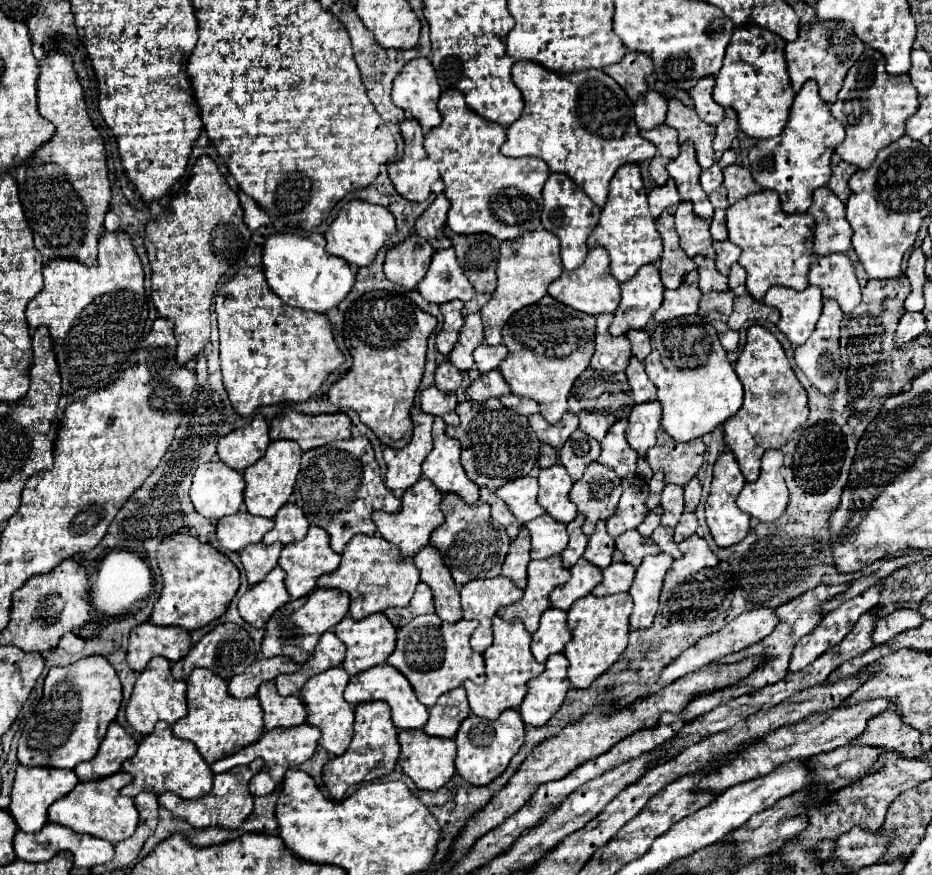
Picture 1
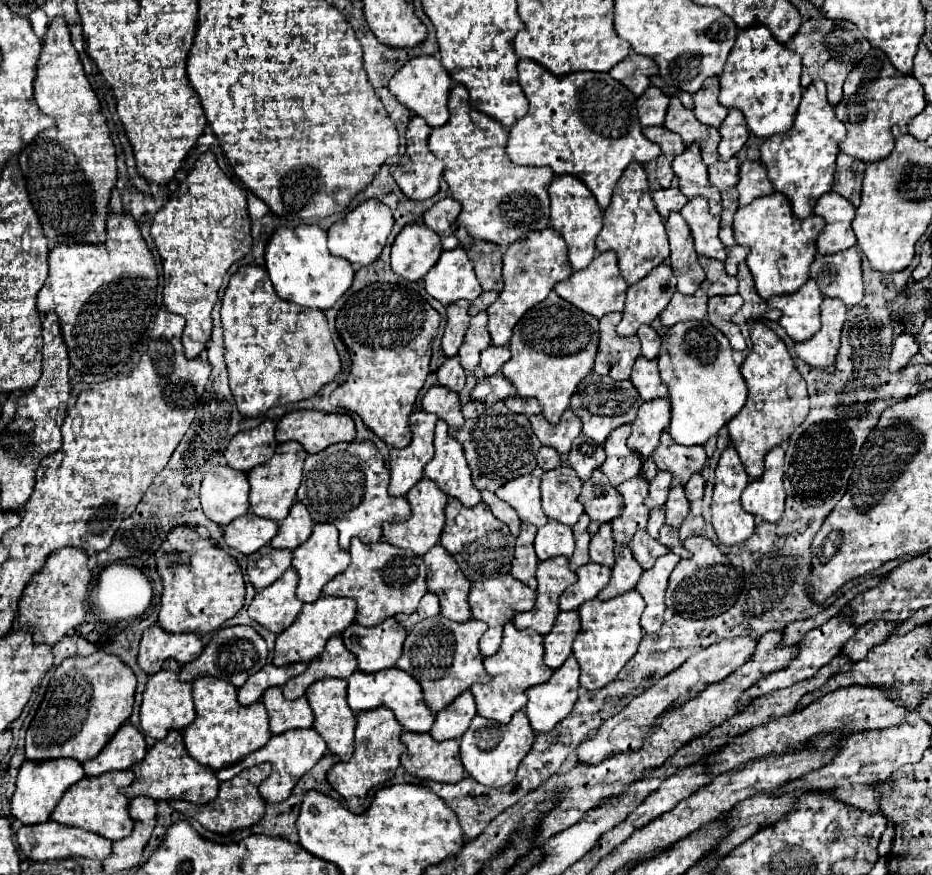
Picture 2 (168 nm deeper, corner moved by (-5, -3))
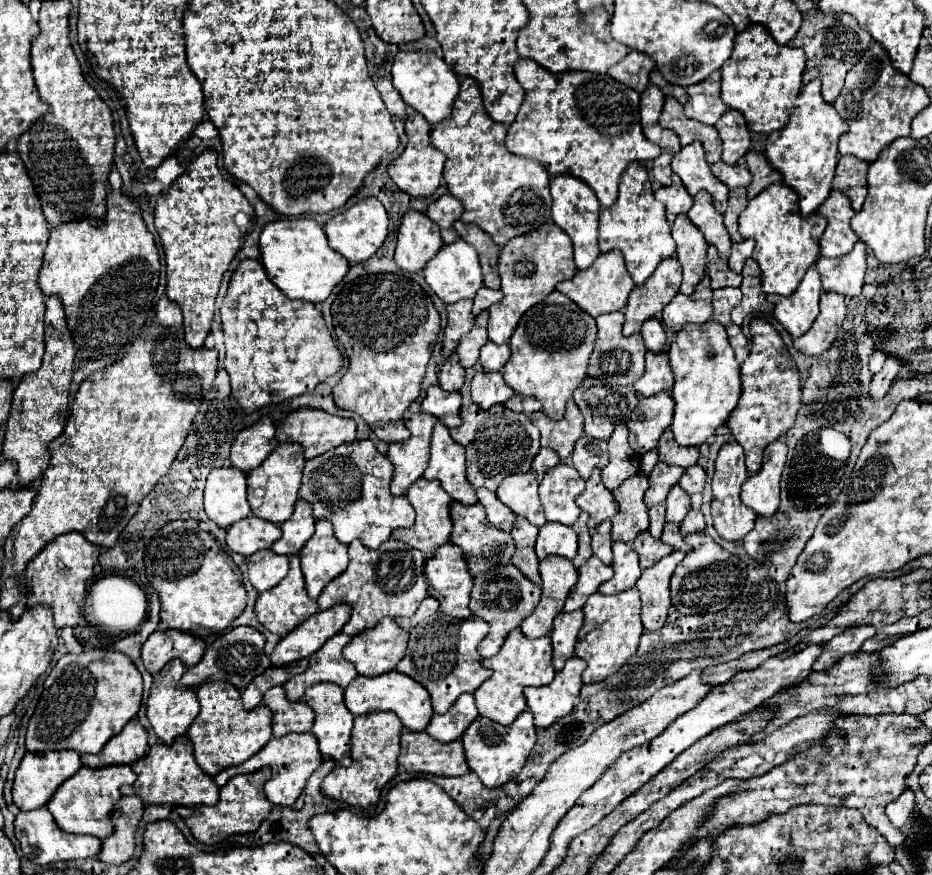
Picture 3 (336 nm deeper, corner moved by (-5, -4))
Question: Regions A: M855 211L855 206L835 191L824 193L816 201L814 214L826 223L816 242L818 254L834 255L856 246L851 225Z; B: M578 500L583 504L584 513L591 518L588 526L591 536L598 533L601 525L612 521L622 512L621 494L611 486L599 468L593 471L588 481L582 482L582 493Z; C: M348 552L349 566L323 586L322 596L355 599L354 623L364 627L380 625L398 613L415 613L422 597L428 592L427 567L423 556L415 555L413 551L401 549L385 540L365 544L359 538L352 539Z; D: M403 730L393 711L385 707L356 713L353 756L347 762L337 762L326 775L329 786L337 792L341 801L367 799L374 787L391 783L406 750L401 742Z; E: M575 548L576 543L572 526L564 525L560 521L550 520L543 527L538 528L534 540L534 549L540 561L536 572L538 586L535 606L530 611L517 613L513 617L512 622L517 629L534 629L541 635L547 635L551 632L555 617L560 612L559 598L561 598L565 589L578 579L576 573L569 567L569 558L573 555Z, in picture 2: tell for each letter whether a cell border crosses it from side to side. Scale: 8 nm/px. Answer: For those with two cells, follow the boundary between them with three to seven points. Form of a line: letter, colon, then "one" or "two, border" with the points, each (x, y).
A: one
B: one
C: one
D: one
E: two, border (568, 558), (560, 555), (546, 558), (540, 562)

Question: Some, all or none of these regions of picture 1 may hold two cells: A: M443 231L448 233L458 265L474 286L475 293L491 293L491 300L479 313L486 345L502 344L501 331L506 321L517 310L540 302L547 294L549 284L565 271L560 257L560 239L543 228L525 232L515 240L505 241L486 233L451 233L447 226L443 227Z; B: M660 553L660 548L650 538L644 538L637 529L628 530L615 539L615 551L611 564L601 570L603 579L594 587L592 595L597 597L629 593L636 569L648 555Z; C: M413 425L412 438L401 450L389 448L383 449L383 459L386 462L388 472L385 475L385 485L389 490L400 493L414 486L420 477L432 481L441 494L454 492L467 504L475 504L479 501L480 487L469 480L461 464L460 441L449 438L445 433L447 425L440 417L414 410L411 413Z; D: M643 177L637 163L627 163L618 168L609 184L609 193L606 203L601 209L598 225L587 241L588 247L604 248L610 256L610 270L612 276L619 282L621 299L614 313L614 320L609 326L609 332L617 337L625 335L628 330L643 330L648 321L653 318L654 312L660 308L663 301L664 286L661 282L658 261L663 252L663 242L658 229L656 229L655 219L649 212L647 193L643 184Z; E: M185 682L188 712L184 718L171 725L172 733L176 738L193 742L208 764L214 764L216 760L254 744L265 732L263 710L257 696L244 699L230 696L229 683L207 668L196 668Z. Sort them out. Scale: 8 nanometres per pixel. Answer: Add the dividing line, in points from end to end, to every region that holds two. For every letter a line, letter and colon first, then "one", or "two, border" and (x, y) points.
A: two, border (501, 241), (499, 258), (496, 264), (496, 284), (493, 293)
B: two, border (615, 549), (623, 559), (635, 569)
C: two, border (435, 417), (430, 430), (432, 448), (421, 462), (420, 470), (422, 476)
D: two, border (657, 264), (654, 262), (645, 263), (634, 275), (619, 283)
E: one

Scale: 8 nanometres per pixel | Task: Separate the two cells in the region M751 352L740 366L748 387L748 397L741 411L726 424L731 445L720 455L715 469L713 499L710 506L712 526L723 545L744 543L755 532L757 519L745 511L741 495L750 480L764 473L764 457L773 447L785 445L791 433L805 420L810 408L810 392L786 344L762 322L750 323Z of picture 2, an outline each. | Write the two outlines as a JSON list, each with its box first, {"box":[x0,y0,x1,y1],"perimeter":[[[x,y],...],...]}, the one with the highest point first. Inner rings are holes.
[{"box":[726,322,810,480],"perimeter":[[[762,322],[750,323],[751,352],[740,366],[748,387],[748,397],[741,411],[726,424],[728,438],[739,454],[750,480],[760,479],[764,473],[764,457],[773,447],[785,445],[791,433],[805,420],[810,408],[810,392],[786,344]]]},{"box":[710,446,757,546],"perimeter":[[[728,446],[720,455],[719,463],[715,469],[713,499],[710,506],[712,512],[712,526],[723,545],[734,546],[744,543],[755,532],[757,519],[754,515],[745,511],[741,503],[741,495],[750,482],[749,474],[745,472],[745,466],[741,462],[734,446]]]}]

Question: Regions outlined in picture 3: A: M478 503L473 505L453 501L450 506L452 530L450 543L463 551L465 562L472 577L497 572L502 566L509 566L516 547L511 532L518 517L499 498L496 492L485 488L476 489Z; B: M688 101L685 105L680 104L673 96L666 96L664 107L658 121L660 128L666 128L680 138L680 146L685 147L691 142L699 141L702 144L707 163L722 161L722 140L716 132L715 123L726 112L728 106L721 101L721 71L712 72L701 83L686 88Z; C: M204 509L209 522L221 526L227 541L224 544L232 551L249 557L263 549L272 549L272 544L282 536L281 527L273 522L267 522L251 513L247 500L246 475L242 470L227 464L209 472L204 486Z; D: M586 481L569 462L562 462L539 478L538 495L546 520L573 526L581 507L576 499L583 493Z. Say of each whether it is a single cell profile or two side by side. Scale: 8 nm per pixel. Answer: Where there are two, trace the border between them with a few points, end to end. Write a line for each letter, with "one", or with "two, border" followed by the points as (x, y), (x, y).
A: two, border (478, 503), (484, 508), (486, 519), (493, 526), (510, 533)
B: two, border (684, 105), (683, 112), (688, 117), (713, 126)
C: two, border (250, 513), (235, 521), (225, 532)
D: one

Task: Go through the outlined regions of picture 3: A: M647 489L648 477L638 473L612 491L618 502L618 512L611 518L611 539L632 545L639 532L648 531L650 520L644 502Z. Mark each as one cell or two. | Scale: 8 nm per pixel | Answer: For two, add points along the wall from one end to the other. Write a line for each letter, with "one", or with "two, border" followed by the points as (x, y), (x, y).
A: one

